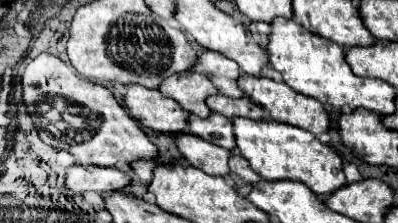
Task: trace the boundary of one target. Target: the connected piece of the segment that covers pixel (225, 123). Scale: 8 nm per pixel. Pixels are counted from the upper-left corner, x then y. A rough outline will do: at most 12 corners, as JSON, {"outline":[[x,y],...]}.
{"outline":[[219,112],[189,114],[187,128],[215,146],[235,146],[233,124]]}

